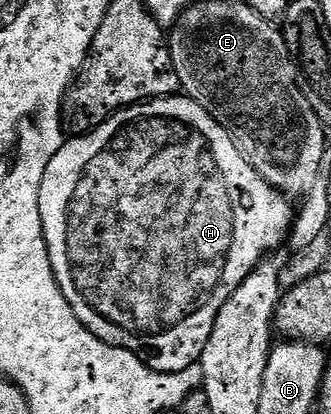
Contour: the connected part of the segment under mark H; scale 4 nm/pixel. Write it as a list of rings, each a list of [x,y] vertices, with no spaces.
[[[187,96],[150,98],[134,106],[126,106],[111,114],[101,126],[87,134],[69,137],[64,147],[46,164],[46,172],[42,176],[38,192],[42,232],[52,271],[74,316],[78,316],[78,320],[82,320],[82,324],[90,332],[94,332],[94,336],[112,346],[121,346],[134,352],[150,369],[160,374],[181,374],[186,367],[199,363],[200,353],[210,340],[210,332],[222,304],[226,304],[226,300],[240,287],[242,280],[246,280],[246,276],[267,259],[264,257],[271,250],[285,245],[294,221],[294,208],[292,210],[288,202],[291,201],[285,195],[275,190],[265,178],[258,176],[254,168],[250,168],[226,128],[222,128],[222,124],[218,124],[218,120],[214,120],[214,116],[206,112],[206,108]]]

